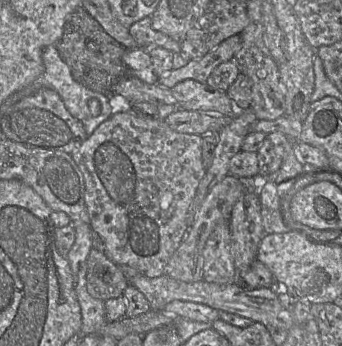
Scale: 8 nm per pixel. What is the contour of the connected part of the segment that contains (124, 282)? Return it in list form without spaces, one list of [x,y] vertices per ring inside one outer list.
[[[92,248],[85,267],[87,291],[93,298],[106,301],[123,296],[129,282],[120,267],[102,251]]]

